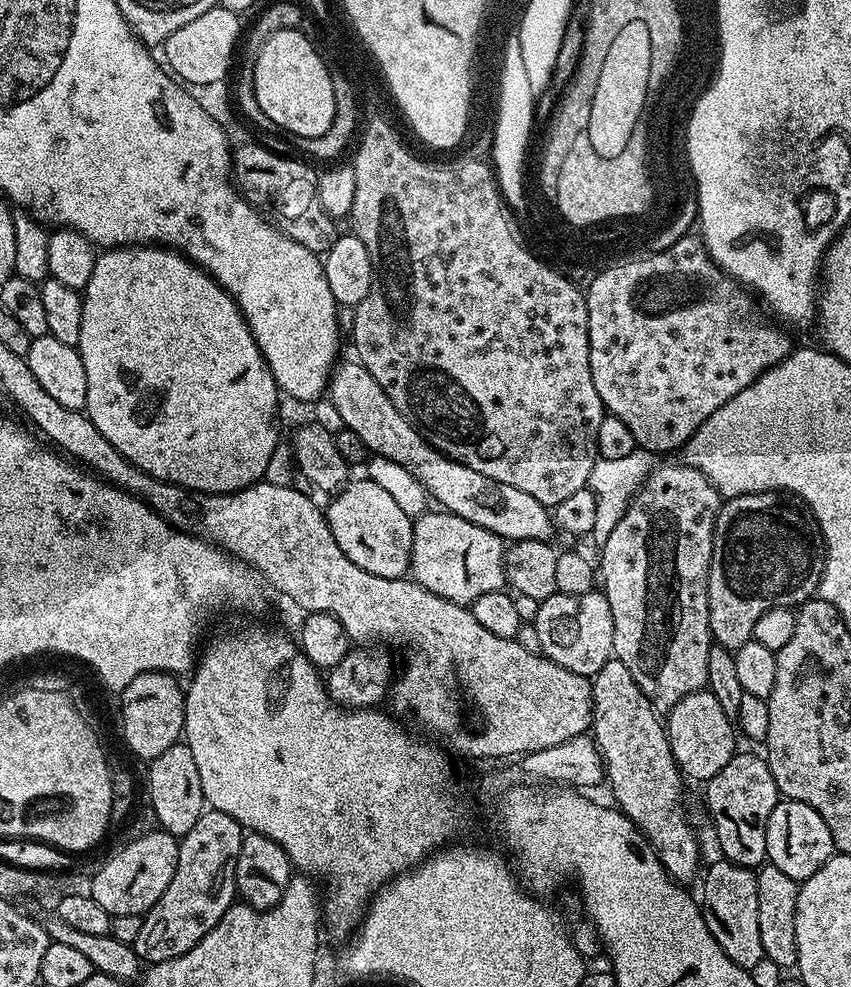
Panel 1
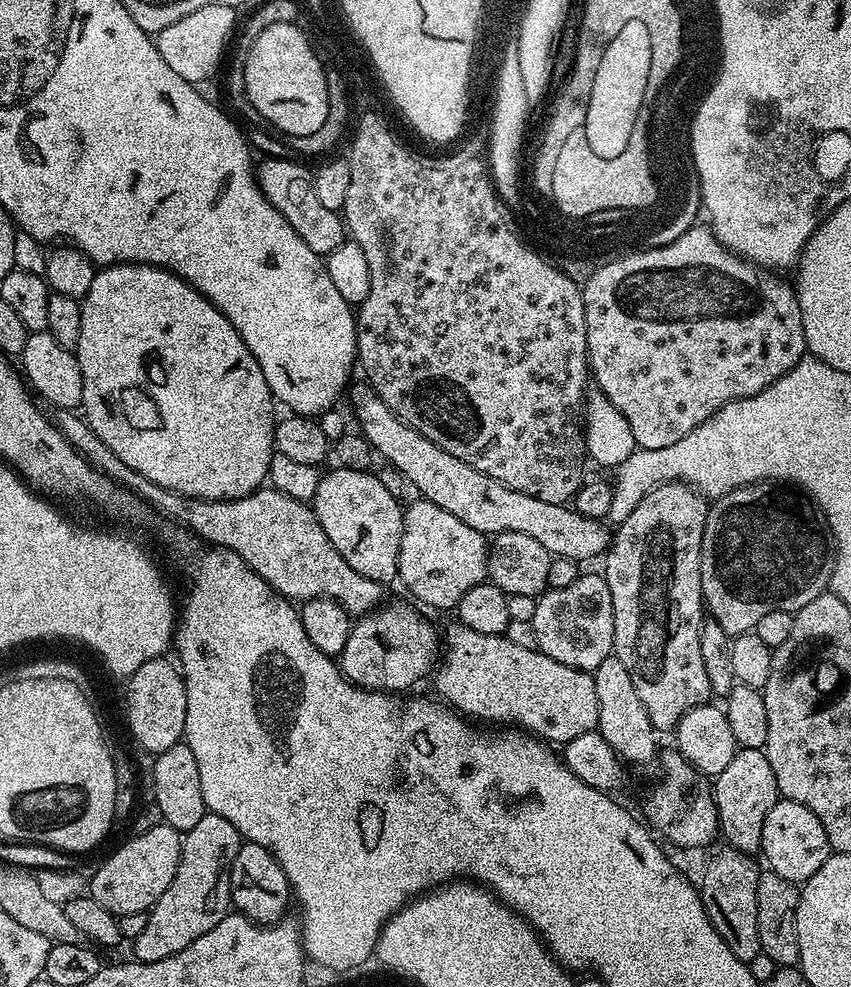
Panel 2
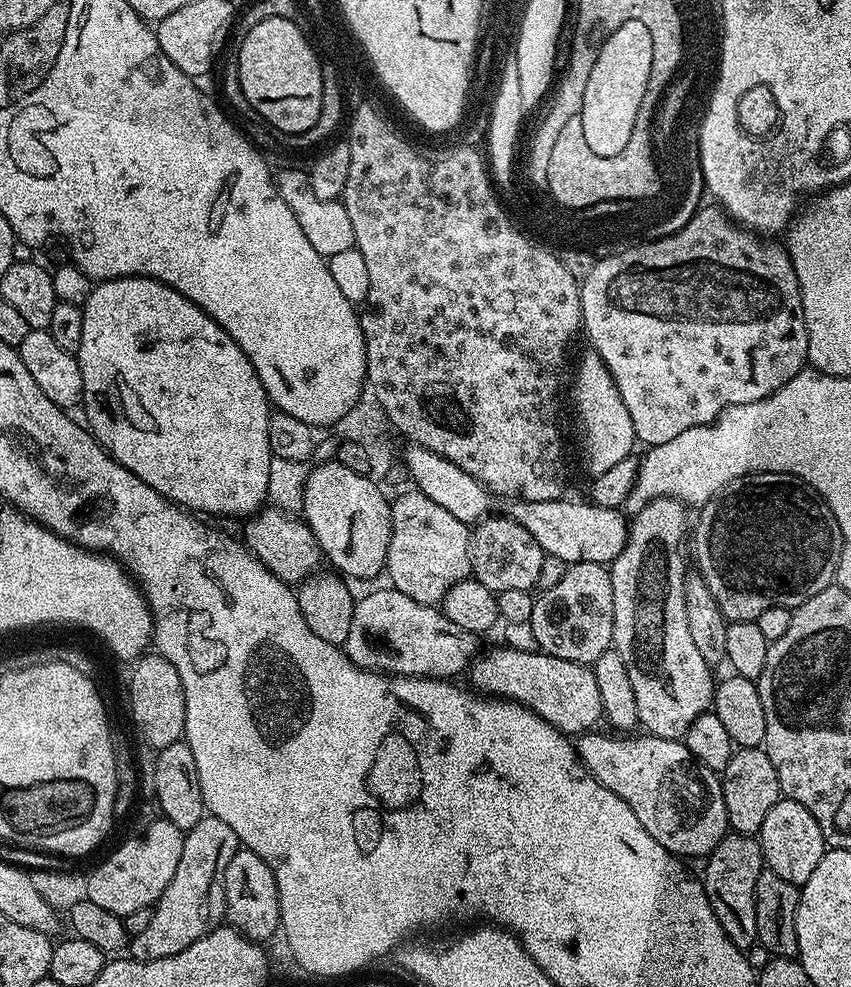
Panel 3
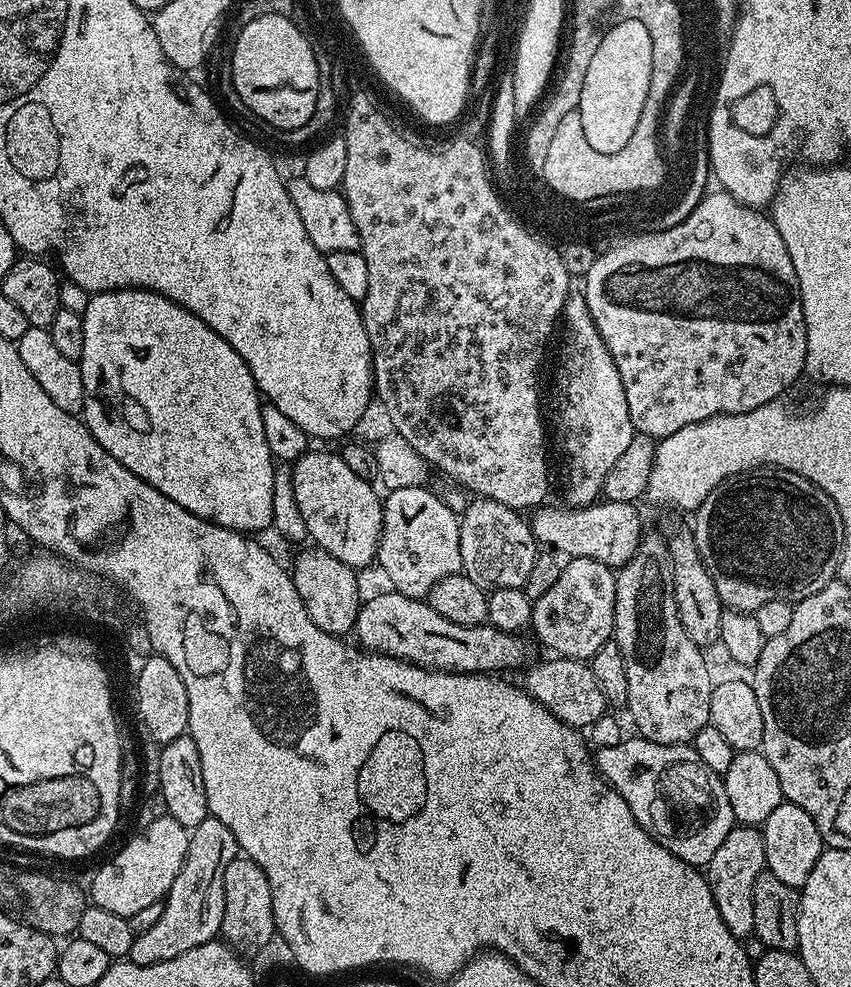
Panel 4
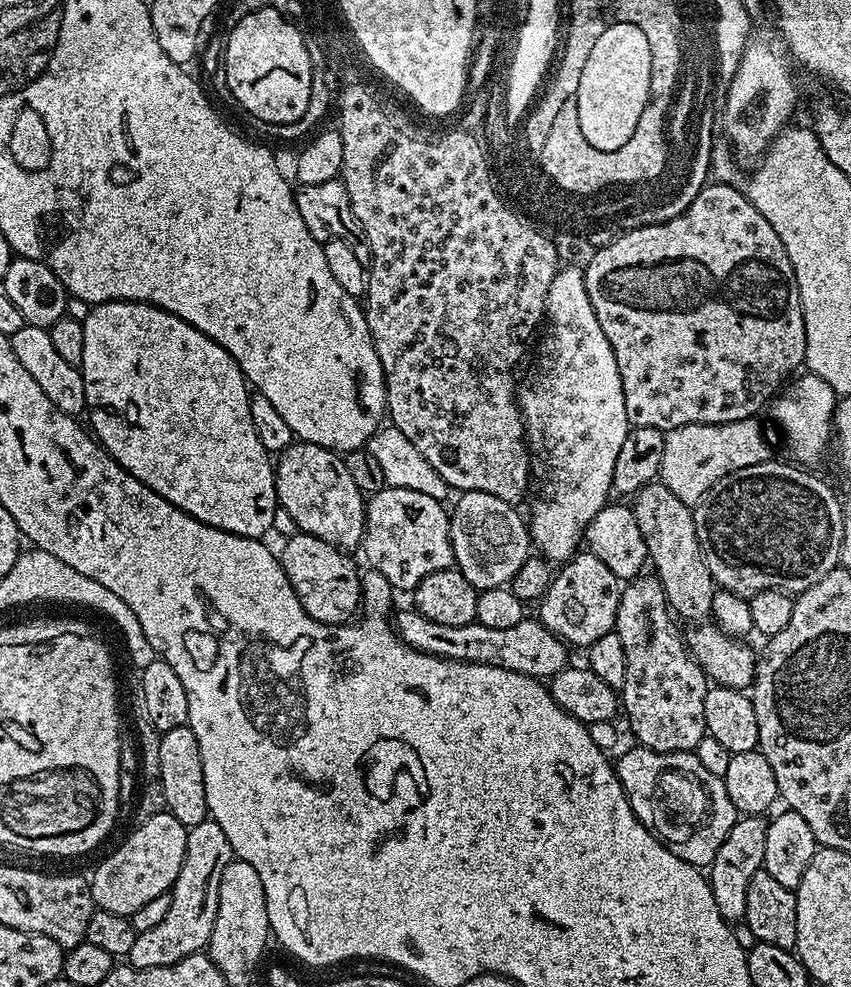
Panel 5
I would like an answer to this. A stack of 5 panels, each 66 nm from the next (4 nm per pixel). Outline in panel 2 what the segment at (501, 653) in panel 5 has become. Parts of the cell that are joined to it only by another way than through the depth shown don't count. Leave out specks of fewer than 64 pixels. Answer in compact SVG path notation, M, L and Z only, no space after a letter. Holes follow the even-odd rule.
M388 604L359 617L346 638L346 646L340 651L338 663L340 673L351 684L368 688L372 692L404 694L424 675L435 669L442 655L442 636L423 616L404 604Z

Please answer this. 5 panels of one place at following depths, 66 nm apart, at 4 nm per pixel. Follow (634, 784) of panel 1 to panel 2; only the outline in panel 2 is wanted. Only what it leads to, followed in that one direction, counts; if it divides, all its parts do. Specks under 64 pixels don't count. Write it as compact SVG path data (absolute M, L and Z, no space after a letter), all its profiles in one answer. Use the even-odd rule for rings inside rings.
M615 654L608 656L602 666L592 673L594 686L598 690L598 710L600 723L598 730L610 742L610 746L619 755L621 761L632 764L648 764L657 759L657 729L652 727L646 714L646 706L642 706L642 698L638 698L638 690L634 690L634 682L630 682L630 670L622 666Z

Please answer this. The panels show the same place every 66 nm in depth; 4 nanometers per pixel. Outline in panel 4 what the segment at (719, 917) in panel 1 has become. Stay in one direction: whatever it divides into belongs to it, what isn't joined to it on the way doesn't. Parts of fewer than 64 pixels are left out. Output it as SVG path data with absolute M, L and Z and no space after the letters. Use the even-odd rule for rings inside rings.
M734 826L726 834L726 842L718 846L714 858L706 865L706 879L714 894L714 906L722 914L722 922L730 934L742 942L754 933L754 910L752 909L752 891L757 880L765 871L764 838L761 829L756 826Z

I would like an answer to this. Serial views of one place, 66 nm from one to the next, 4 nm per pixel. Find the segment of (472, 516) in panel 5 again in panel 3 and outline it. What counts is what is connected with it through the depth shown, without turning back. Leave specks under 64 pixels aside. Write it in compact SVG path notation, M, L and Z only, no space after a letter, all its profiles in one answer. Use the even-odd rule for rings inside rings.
M485 518L471 529L472 576L486 590L497 594L506 590L532 592L539 585L544 551L530 538L530 530L511 518Z

